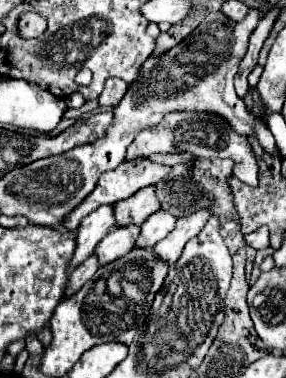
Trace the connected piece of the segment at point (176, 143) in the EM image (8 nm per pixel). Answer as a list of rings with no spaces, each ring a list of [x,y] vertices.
[[[176,111],[168,113],[158,125],[146,127],[138,133],[138,137],[130,143],[126,159],[154,155],[154,153],[190,153],[196,159],[216,159],[230,157],[236,163],[236,177],[250,187],[258,185],[258,165],[256,155],[252,153],[244,135],[236,135],[220,115],[208,115],[198,111]]]

